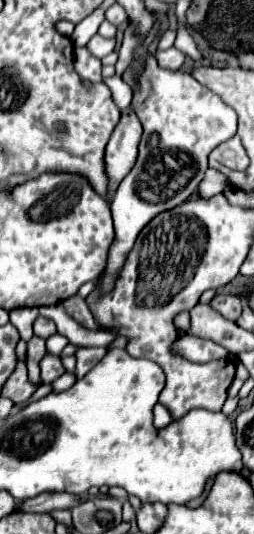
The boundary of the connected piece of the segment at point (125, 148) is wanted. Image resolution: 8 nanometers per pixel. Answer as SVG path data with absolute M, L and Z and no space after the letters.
M128 107L122 111L120 123L116 125L108 145L106 145L106 171L112 179L110 197L114 195L118 183L128 175L128 171L134 167L136 151L138 151L138 139L140 139L140 121L136 121L136 115L132 115L132 109Z

